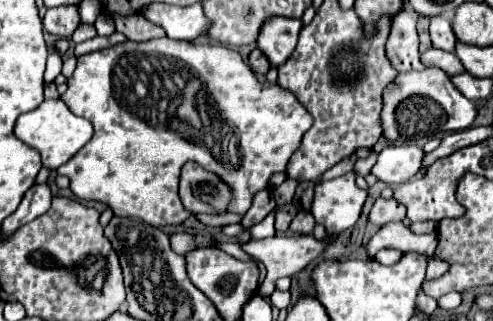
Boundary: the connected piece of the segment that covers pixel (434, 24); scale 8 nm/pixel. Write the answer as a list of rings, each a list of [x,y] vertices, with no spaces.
[[[432,17],[432,21],[430,21],[430,39],[432,39],[434,47],[444,49],[444,51],[454,51],[456,43],[458,43],[456,35],[452,33],[452,25],[446,17]]]

